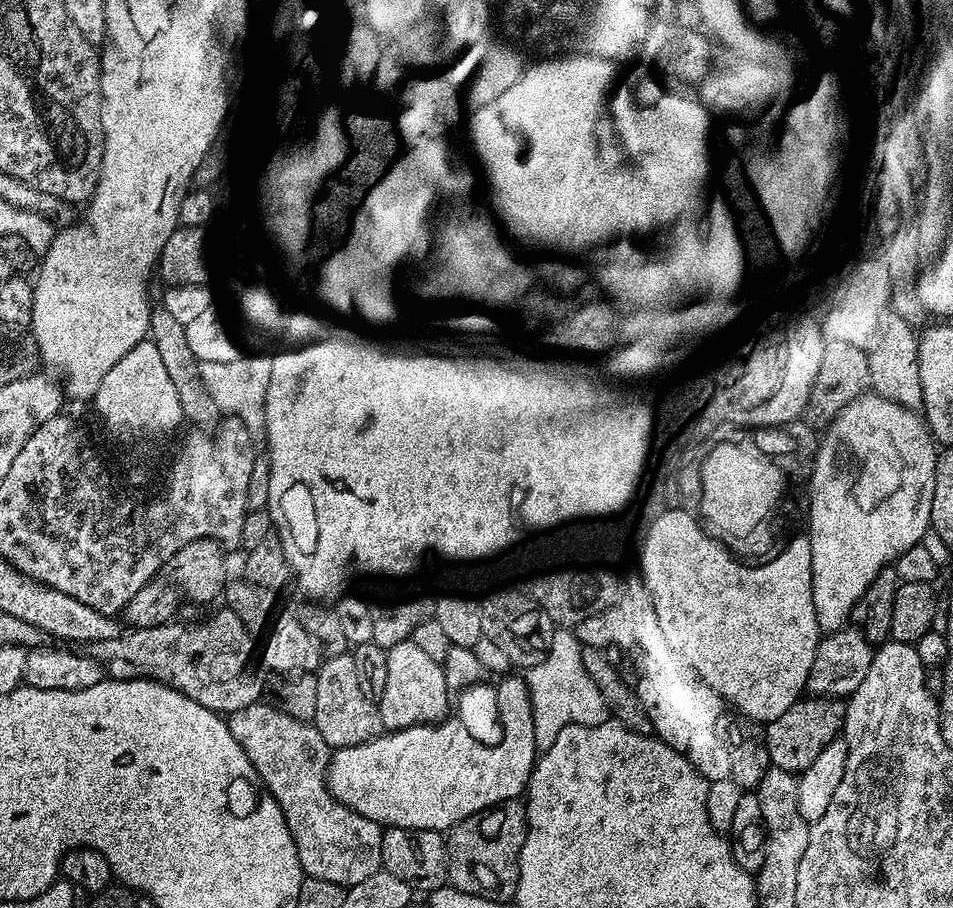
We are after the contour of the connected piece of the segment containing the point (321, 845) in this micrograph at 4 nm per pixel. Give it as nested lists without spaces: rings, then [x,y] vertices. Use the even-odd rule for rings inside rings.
[[[257,702],[231,713],[226,723],[230,734],[234,734],[242,750],[246,750],[246,758],[250,758],[254,770],[258,770],[260,780],[268,793],[278,802],[286,818],[286,826],[294,838],[294,846],[298,850],[298,858],[304,867],[305,876],[322,878],[326,882],[345,886],[366,882],[382,868],[380,855],[384,832],[381,825],[342,806],[342,802],[338,802],[338,798],[334,798],[334,794],[328,789],[330,749],[320,731],[316,729],[315,723],[290,718],[290,714],[286,714],[275,703],[264,703]]]

